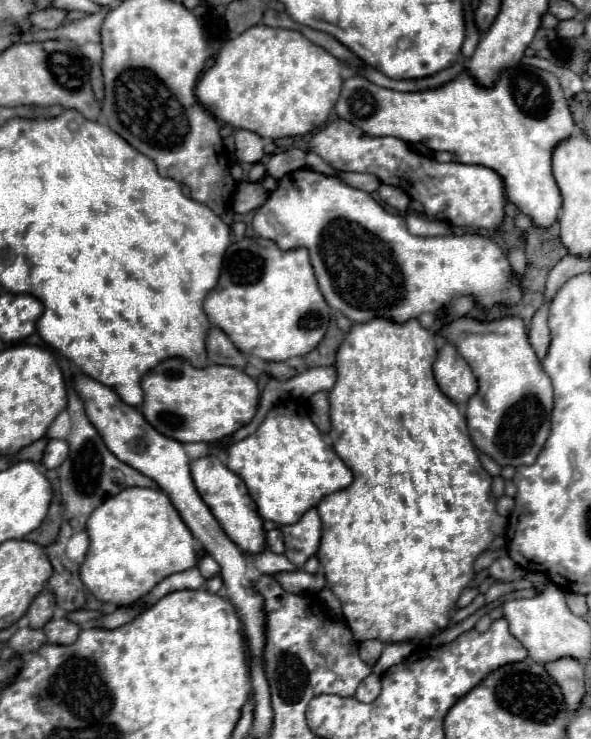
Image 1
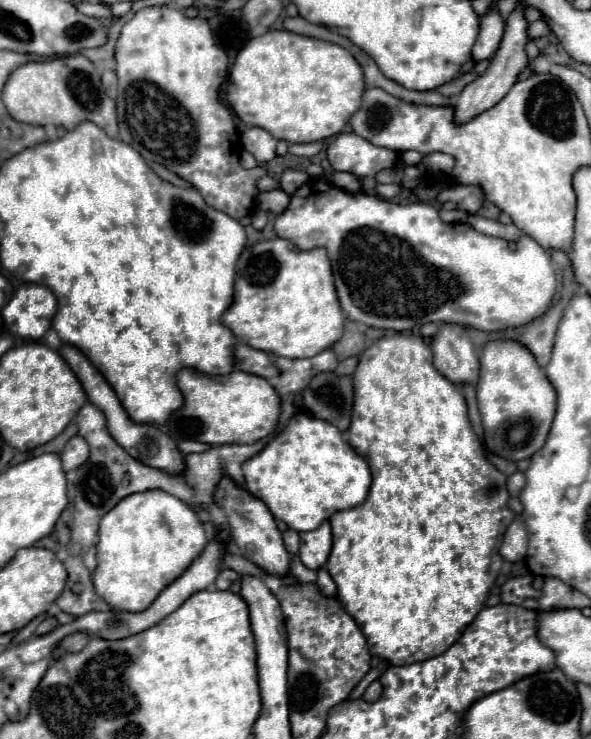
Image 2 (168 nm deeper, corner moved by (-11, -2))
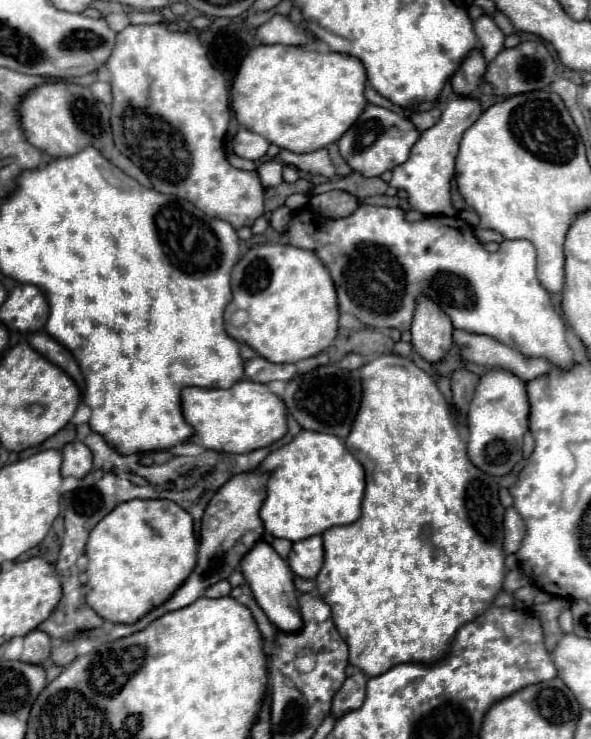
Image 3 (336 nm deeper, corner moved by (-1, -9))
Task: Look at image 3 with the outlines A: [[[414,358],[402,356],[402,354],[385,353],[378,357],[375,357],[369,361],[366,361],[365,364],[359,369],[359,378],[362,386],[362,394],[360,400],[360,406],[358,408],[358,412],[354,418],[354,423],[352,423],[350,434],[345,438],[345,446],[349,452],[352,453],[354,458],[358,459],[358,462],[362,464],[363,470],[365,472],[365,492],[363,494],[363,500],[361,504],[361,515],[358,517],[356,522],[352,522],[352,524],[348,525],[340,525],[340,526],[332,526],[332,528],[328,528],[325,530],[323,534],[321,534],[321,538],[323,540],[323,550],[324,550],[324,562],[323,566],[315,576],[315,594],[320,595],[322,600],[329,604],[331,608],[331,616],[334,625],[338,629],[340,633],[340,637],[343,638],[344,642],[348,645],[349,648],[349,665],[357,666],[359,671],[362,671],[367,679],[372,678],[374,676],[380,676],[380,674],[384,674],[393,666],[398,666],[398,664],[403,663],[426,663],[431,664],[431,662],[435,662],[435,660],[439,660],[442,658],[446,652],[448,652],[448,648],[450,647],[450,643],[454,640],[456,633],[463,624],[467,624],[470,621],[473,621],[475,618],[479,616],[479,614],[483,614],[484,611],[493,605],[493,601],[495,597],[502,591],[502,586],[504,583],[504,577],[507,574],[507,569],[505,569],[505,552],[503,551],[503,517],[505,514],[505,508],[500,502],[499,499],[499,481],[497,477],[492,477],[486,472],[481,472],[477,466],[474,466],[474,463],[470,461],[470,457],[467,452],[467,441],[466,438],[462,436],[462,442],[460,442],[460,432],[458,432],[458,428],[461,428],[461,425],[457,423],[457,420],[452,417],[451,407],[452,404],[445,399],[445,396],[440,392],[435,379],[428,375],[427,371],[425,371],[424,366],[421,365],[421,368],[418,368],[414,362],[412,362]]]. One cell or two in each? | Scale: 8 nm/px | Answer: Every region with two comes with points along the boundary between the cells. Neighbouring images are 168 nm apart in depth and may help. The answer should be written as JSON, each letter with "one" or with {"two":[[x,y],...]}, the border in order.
{"A":"one"}

